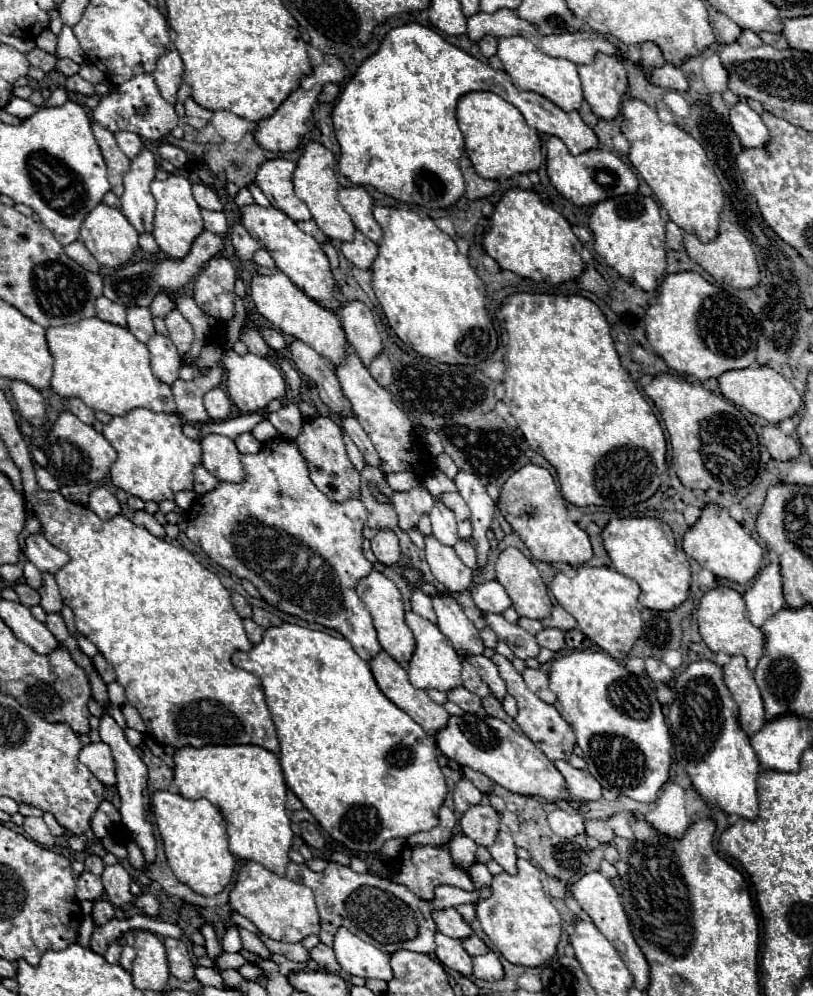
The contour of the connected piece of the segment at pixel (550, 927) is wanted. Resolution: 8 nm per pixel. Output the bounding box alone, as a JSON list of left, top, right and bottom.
[476,859,560,965]

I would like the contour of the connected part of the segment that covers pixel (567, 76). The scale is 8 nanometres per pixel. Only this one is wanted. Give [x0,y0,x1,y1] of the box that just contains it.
[496,37,584,111]

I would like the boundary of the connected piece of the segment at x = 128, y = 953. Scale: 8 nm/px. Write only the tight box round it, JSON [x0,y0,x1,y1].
[120,945,134,971]

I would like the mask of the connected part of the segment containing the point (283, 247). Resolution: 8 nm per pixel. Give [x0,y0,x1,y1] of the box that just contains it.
[240,203,338,311]

